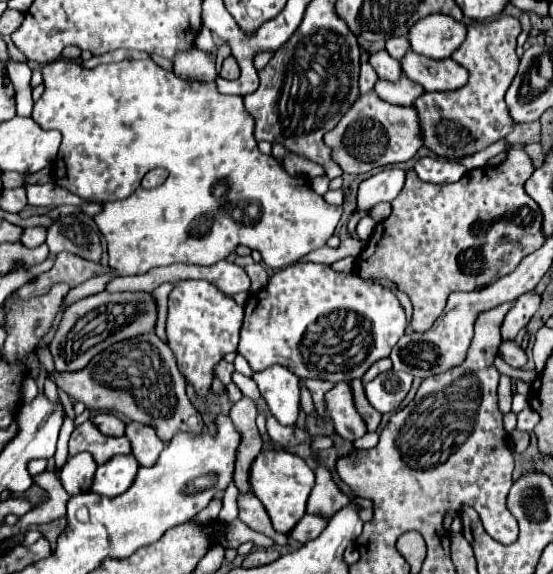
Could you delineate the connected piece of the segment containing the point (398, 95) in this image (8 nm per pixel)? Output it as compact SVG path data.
M403 75L395 83L379 79L377 85L375 85L375 93L383 101L391 101L391 103L397 103L397 105L413 105L415 99L425 93L425 89L419 83L413 83L409 77Z

